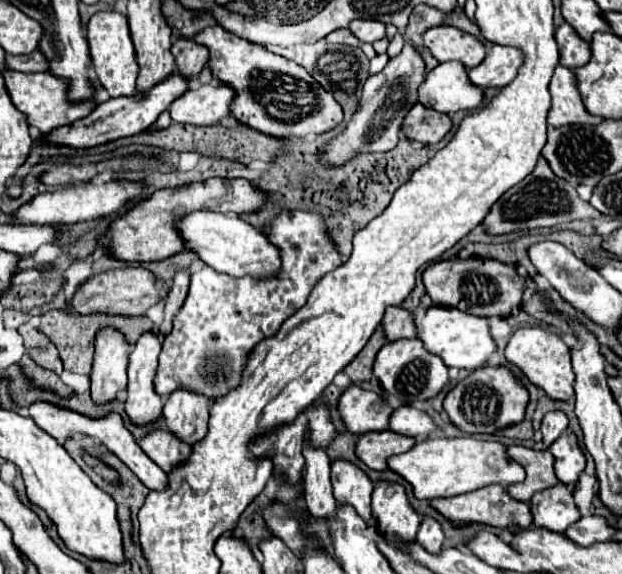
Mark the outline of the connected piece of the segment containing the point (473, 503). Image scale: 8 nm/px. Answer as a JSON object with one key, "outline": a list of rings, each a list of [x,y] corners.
{"outline":[[[498,484],[484,486],[480,490],[452,496],[452,498],[436,498],[430,500],[430,506],[438,510],[446,520],[450,520],[454,526],[468,526],[468,524],[488,524],[496,528],[506,528],[506,530],[526,530],[532,528],[532,516],[530,516],[530,506],[526,502],[514,500],[506,490]]]}

